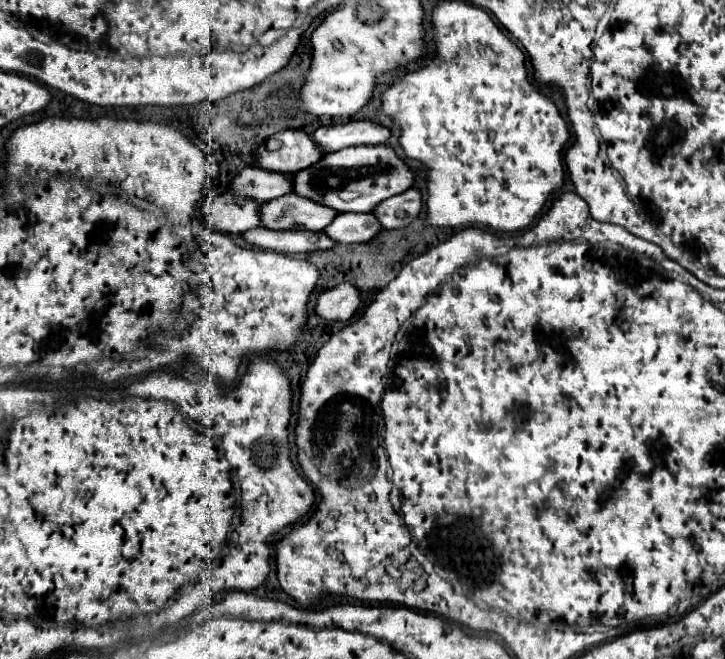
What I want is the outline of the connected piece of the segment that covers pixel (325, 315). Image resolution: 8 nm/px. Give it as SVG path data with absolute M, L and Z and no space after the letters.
M340 283L324 291L318 299L316 313L326 321L346 321L360 307L360 291L352 283Z

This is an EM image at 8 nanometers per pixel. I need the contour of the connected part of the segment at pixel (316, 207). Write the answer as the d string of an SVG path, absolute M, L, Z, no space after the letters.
M296 193L282 195L262 205L262 223L272 229L308 229L322 231L338 215L336 209L322 203L312 203Z

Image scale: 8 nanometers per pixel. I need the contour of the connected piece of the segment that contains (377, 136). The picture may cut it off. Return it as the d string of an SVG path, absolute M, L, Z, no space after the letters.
M358 119L350 123L340 123L340 125L326 125L320 127L312 139L320 145L324 153L340 151L346 147L356 147L356 145L380 145L388 141L392 131L380 123Z

